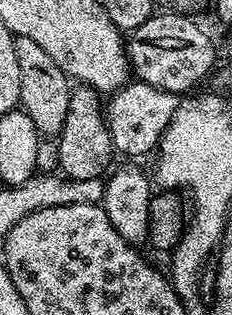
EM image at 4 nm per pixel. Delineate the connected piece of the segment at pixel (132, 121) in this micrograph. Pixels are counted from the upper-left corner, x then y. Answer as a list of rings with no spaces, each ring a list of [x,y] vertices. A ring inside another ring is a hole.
[[[129,81],[117,91],[111,92],[104,111],[104,121],[112,138],[113,148],[124,155],[151,156],[157,150],[164,131],[182,106],[181,96],[175,91],[154,89],[139,81]]]

